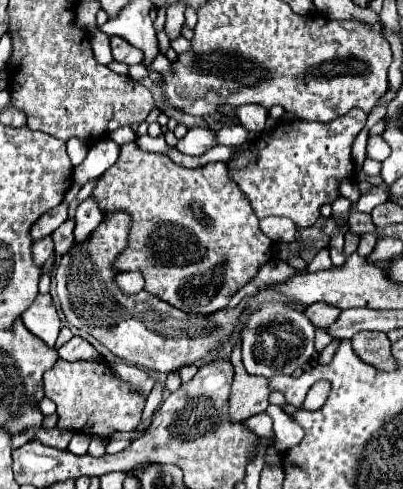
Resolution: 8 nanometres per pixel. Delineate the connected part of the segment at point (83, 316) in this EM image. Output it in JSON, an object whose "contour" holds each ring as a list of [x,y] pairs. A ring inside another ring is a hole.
{"contour":[[[114,211],[102,219],[84,243],[74,243],[62,255],[56,269],[60,309],[70,325],[90,333],[114,355],[132,365],[154,369],[158,373],[178,371],[184,363],[194,363],[232,337],[234,321],[238,321],[244,303],[236,309],[222,309],[216,315],[190,315],[170,307],[148,291],[136,295],[122,293],[114,283],[114,261],[128,247],[130,225],[132,217],[128,213]]]}

